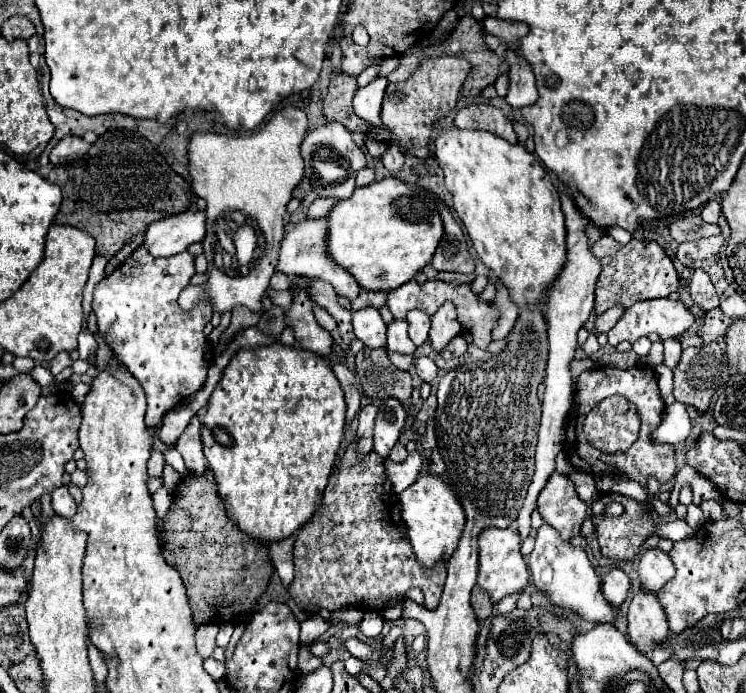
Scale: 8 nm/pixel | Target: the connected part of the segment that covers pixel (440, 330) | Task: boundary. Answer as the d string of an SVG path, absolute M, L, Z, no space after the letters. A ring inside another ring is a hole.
M445 302L443 308L439 308L433 316L431 316L431 330L429 330L429 342L433 346L435 352L441 352L449 340L453 340L457 334L461 332L461 324L457 320L457 312L455 312L455 304L453 302Z

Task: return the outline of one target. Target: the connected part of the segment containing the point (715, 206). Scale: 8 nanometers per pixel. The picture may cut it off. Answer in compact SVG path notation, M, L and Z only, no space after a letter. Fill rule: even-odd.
M715 198L709 200L707 204L703 204L703 208L701 208L701 218L703 218L705 222L715 224L715 222L719 220L719 214L721 214L721 206L719 206L719 202L717 202Z

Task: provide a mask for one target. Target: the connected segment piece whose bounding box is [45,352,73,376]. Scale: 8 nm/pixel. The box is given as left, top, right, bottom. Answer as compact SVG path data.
M61 352L59 356L55 356L51 362L45 362L45 368L49 368L49 372L53 374L53 376L57 376L61 370L65 370L65 368L69 368L71 366L71 356L67 354L67 352Z

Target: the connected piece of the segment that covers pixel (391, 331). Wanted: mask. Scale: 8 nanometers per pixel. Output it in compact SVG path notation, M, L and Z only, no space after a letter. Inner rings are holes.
M393 320L387 326L387 350L401 352L401 354L413 354L415 344L407 336L407 322L405 320Z

